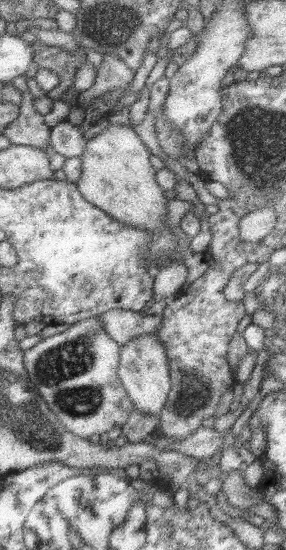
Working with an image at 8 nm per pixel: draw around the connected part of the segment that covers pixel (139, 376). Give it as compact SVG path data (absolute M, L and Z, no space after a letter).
M159 330L153 334L135 338L131 344L123 346L119 369L120 378L138 411L143 411L151 416L161 415L168 404L172 388L170 372L169 354L167 354L167 347L161 344Z

